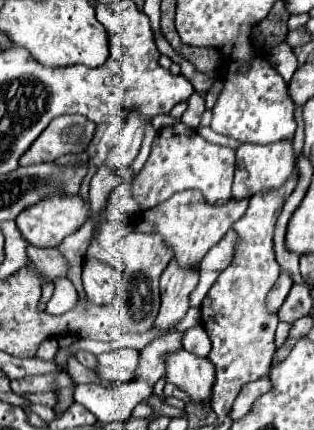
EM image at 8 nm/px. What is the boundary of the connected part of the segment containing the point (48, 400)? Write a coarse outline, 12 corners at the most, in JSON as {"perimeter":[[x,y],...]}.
{"perimeter":[[56,392],[26,396],[34,404],[44,404],[56,410],[58,396]]}

